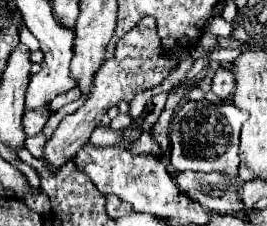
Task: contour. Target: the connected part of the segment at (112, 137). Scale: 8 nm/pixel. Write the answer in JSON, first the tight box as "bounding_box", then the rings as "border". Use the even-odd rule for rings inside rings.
{"bounding_box":[90,125,120,147],"border":[[[98,125],[94,127],[92,135],[90,135],[90,143],[96,145],[96,147],[106,147],[106,145],[114,145],[120,141],[120,131],[112,131],[110,127],[104,127],[104,125]]]}

